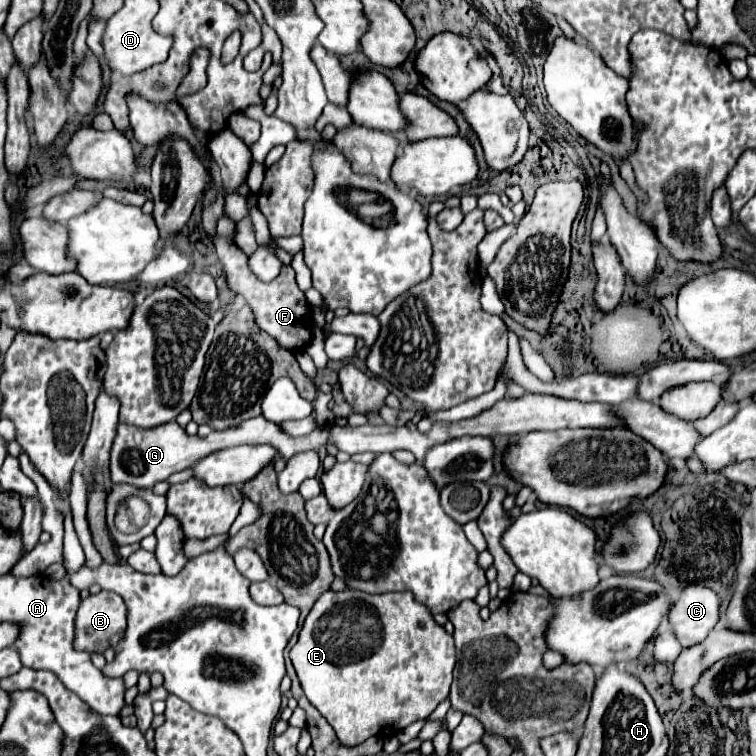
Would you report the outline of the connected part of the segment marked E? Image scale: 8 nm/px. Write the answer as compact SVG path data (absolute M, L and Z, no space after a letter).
M346 588L344 592L332 592L332 590L328 590L328 592L324 592L316 600L314 608L306 616L306 622L304 622L304 626L300 630L298 642L290 650L290 658L292 658L292 664L296 668L296 674L300 678L300 684L304 688L304 694L308 696L308 700L328 720L328 724L334 728L336 736L340 738L340 742L344 746L356 746L356 744L362 744L364 740L368 740L370 736L390 736L390 734L396 734L396 732L404 730L408 724L414 724L416 720L428 718L436 710L436 706L442 700L448 698L450 684L452 684L452 670L454 670L454 664L456 664L456 648L454 648L452 636L432 618L432 612L424 604L418 604L418 600L414 600L412 592L366 594L366 592L360 592L360 590Z

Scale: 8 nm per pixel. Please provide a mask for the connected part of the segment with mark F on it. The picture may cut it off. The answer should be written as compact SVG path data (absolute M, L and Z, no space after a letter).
M212 186L202 196L202 202L204 202L204 210L202 210L204 230L210 234L210 238L216 244L216 252L218 252L218 258L222 262L222 270L226 272L228 286L236 294L242 294L246 298L246 302L252 306L254 314L256 314L258 326L264 332L268 332L270 336L274 336L284 348L288 348L288 350L300 350L300 348L308 346L308 342L312 338L312 332L310 332L310 312L312 312L312 306L306 302L304 292L298 288L298 284L294 280L292 266L284 266L282 272L280 272L280 276L278 276L278 280L274 280L274 282L263 282L259 280L254 276L254 272L250 272L248 258L236 246L230 246L230 242L224 240L224 238L216 238L214 226L216 226L216 218L222 216L222 206L224 206L222 192L214 200L214 186Z

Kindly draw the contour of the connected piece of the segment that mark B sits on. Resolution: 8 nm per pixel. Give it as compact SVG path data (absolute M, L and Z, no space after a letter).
M102 590L98 594L90 594L80 602L74 624L76 624L74 648L84 650L88 654L104 654L108 648L116 648L118 640L122 640L126 632L126 604L114 592Z

